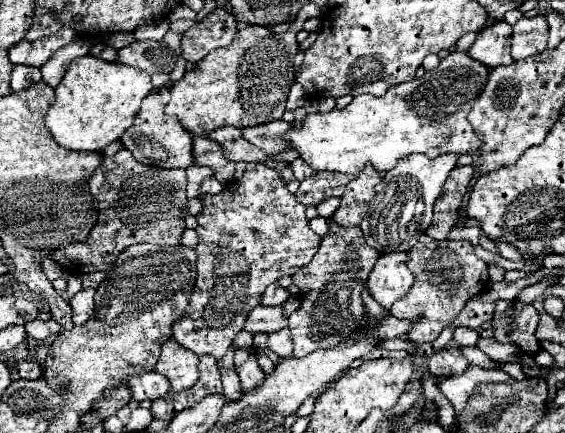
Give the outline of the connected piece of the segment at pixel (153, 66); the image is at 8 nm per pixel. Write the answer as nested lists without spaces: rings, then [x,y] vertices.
[[[143,41],[131,43],[119,49],[119,63],[141,69],[149,75],[153,73],[171,73],[177,63],[177,53],[167,47],[163,41]]]

